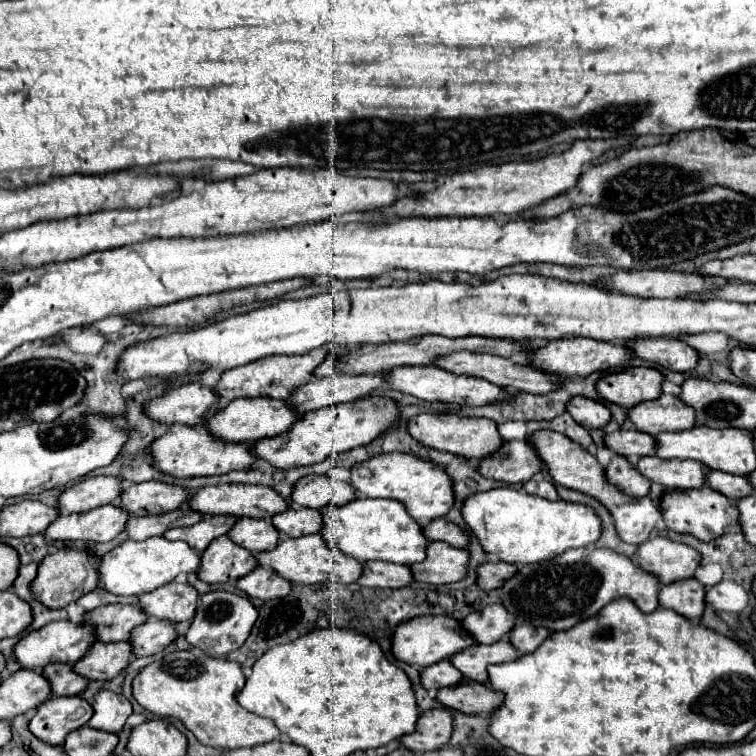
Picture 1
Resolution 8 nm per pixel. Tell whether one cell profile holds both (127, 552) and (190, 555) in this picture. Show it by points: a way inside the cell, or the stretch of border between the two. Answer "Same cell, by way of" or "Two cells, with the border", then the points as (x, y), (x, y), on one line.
Same cell, by way of (169, 561), (189, 555)

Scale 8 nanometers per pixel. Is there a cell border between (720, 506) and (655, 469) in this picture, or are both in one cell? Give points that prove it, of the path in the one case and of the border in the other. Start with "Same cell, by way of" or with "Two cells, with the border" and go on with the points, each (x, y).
Two cells, with the border (667, 490), (699, 489), (706, 485)

